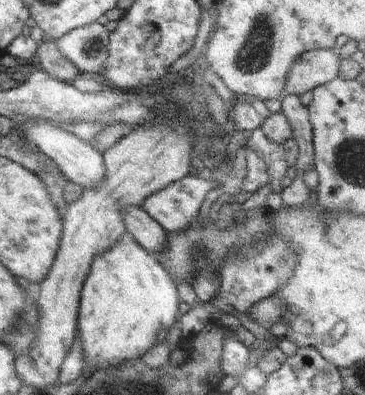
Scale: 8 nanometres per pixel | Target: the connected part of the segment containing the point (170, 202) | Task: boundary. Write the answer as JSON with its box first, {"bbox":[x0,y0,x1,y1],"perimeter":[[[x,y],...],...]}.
{"bbox":[141,172,217,233],"perimeter":[[[194,172],[150,194],[141,207],[167,233],[186,230],[197,220],[204,198],[217,191],[215,180],[194,177]]]}

